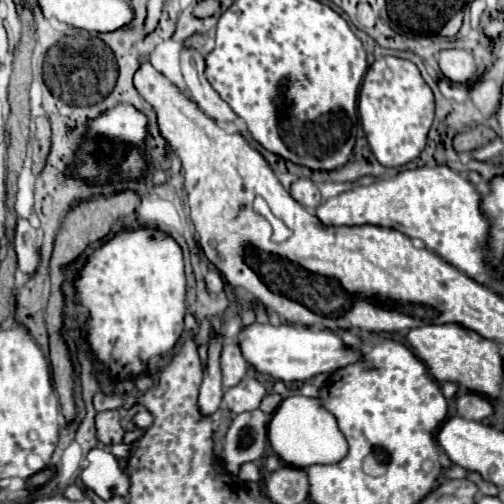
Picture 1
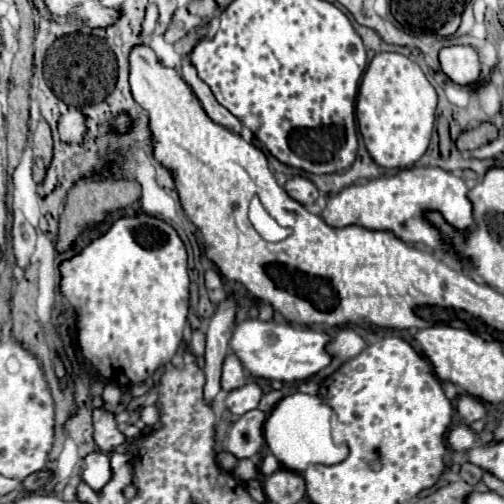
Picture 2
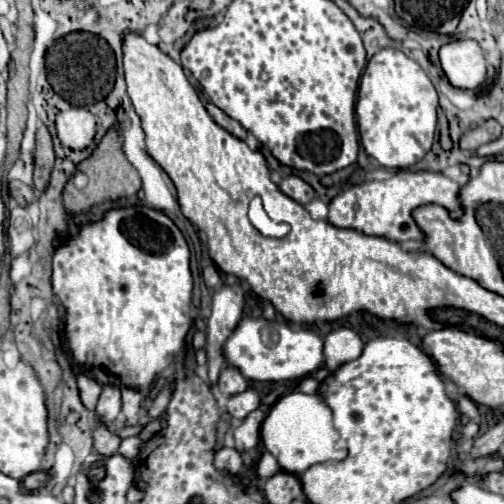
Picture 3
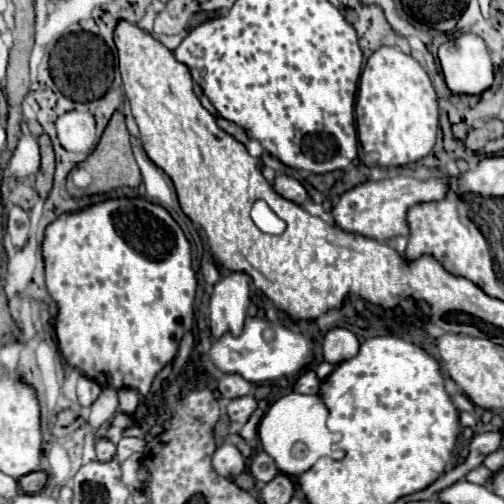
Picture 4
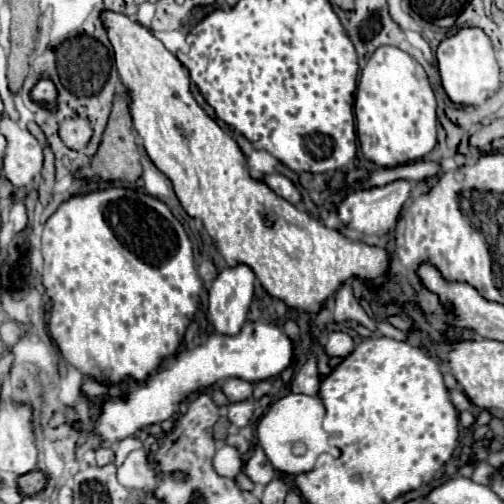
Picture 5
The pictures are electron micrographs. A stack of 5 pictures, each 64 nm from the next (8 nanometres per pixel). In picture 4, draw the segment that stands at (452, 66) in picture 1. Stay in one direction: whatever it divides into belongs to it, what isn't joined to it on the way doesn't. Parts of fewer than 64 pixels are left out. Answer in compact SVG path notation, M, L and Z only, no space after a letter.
M462 34L438 50L448 88L454 94L482 94L494 84L494 70L482 38Z

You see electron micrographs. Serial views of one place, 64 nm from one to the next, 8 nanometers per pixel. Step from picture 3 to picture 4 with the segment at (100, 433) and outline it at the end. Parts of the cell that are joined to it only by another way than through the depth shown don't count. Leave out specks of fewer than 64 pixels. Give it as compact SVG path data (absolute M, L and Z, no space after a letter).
M100 438L96 442L96 458L98 460L112 460L116 454L116 444L108 438Z

